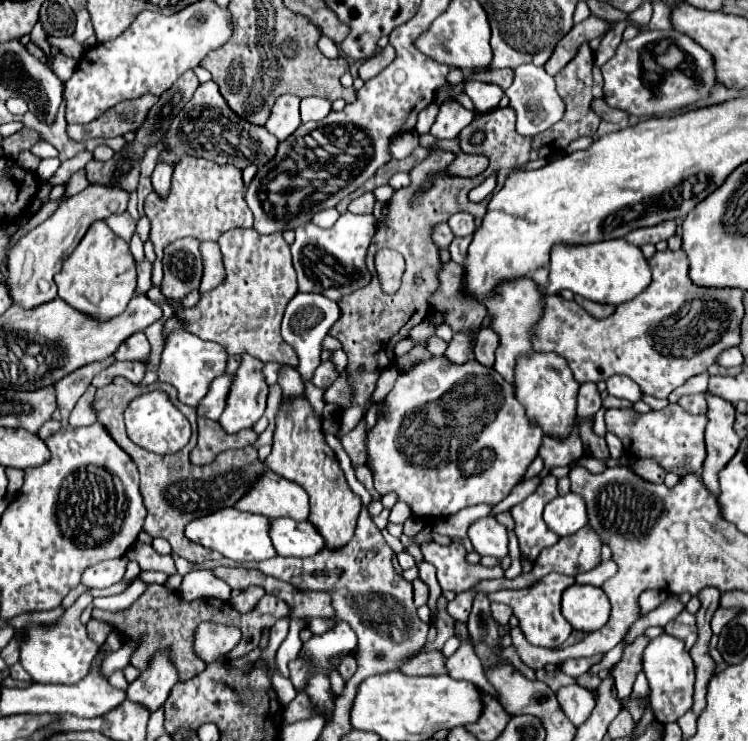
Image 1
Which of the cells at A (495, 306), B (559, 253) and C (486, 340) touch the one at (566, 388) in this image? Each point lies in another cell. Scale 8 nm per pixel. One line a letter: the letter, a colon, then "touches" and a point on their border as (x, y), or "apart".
A: touches (515, 364)
B: apart
C: apart

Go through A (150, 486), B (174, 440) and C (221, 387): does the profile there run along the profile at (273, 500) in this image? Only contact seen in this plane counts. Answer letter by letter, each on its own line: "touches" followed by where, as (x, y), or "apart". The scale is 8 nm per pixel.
A: touches (250, 489)
B: apart
C: apart

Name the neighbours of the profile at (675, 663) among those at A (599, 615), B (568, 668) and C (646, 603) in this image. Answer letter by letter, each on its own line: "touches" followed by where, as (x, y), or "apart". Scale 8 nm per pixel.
A: apart
B: apart
C: apart

